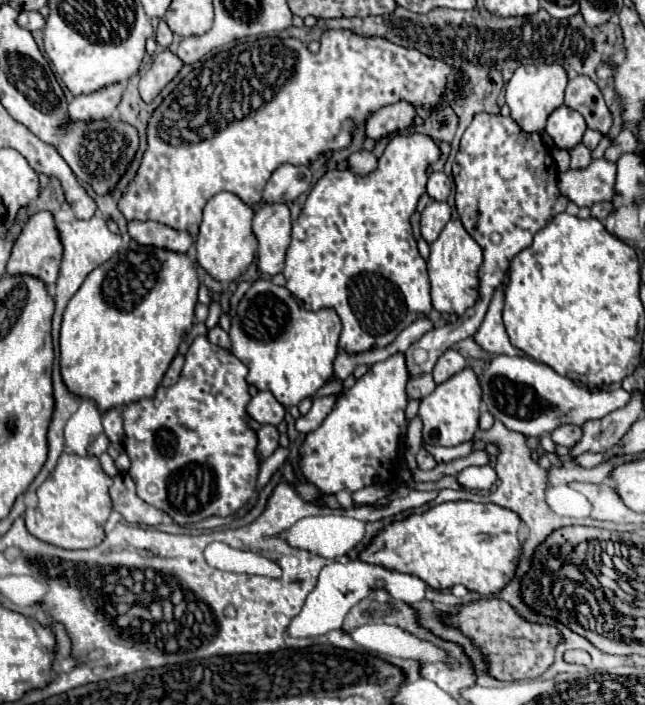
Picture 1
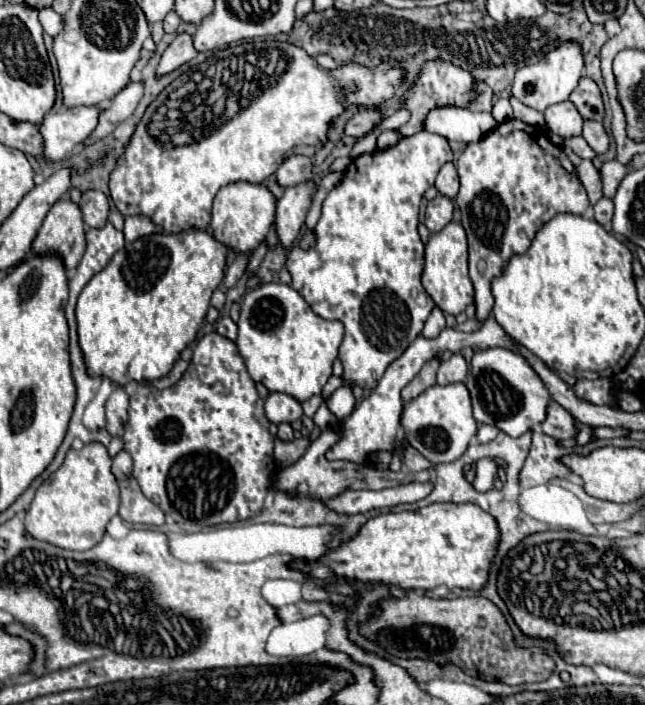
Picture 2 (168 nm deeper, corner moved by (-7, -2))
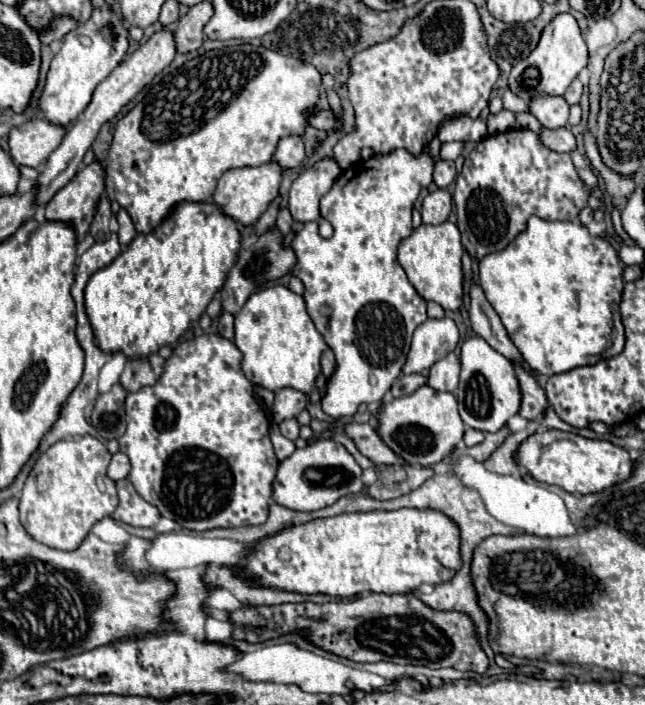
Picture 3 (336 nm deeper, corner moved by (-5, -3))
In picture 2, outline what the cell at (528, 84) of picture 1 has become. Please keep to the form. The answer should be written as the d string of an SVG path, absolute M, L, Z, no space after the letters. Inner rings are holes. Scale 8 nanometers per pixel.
M565 41L557 49L549 51L545 57L541 57L533 65L525 65L515 73L513 79L513 95L527 107L533 107L537 111L545 111L547 107L567 101L571 91L577 87L583 71L583 49L577 41Z

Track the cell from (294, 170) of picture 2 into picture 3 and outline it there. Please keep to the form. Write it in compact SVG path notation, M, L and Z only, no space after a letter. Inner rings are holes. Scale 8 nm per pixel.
M287 136L279 142L275 160L283 170L297 168L303 162L303 158L305 158L305 146L303 146L301 136Z

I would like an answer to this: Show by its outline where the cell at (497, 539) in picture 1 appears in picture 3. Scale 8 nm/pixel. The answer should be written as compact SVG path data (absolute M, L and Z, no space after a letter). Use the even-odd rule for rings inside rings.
M399 508L393 512L383 512L383 510L373 510L373 512L359 512L359 514L339 514L333 518L323 518L323 520L313 520L309 524L293 526L283 530L281 534L273 538L265 538L255 544L255 550L247 558L245 574L253 576L259 574L259 580L255 580L261 586L271 586L271 588L281 588L281 590L291 590L291 592L301 592L301 594L329 594L329 596L339 596L339 598L351 598L357 596L359 592L377 592L377 594L405 594L417 590L421 584L443 584L449 582L457 570L461 568L461 532L457 532L457 524L449 520L443 512L433 512L433 510L417 510L417 508Z

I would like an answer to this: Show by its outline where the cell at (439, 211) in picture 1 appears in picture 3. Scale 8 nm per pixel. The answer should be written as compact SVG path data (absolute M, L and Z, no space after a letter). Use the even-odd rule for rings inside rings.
M435 190L431 194L425 196L423 200L423 208L421 208L421 216L423 216L423 224L441 224L449 218L449 212L453 208L451 202L451 194L447 190Z

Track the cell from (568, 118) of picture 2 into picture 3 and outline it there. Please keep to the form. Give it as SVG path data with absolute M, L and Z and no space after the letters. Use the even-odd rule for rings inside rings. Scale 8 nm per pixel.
M537 96L529 104L529 112L545 128L563 128L569 124L569 104L561 96Z

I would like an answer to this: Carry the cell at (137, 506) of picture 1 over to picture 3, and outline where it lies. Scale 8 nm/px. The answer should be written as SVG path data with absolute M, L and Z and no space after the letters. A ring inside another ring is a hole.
M119 480L117 492L119 492L119 506L113 512L113 520L129 524L129 526L141 526L141 528L157 526L161 518L159 510L153 504L145 502L129 480Z

